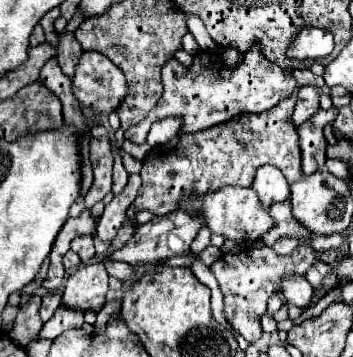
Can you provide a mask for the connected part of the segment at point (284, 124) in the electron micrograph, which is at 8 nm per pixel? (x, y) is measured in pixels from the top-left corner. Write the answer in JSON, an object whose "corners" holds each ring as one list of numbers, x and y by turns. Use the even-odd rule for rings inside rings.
{"corners":[[296,94,288,96,284,100,280,100,274,108,260,112,260,114,240,114,232,120,228,120,226,124,218,124,214,128,202,130,202,132,194,132,190,136,180,136,176,142,152,148,152,152,146,156,144,166,142,166,142,186,138,190,136,200,132,202,128,216,134,216,140,210,152,210,158,216,166,216,168,212,172,212,178,204,180,198,194,194,194,192,210,192,216,190,220,186,250,186,254,180,254,172,264,166,264,164,272,164,276,168,282,170,282,174,286,176,286,180,298,182,302,178,302,152,298,146,298,132,296,126,292,124,292,112,294,112,294,104,296,104]]}

